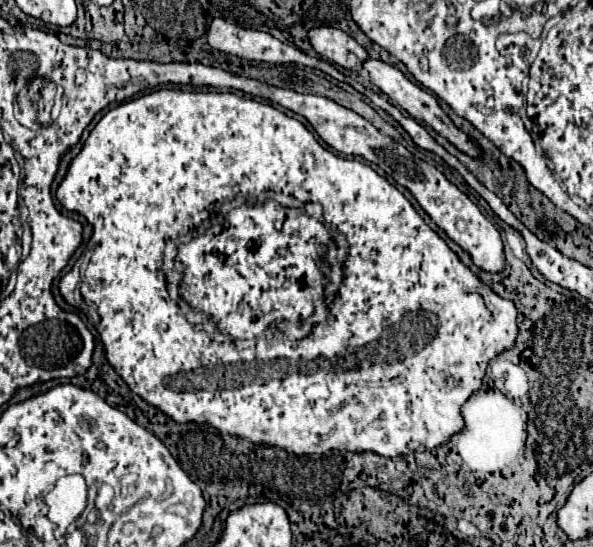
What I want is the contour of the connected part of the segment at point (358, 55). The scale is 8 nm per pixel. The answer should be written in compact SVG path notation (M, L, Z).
M309 30L309 40L323 60L359 72L369 54L343 30Z

